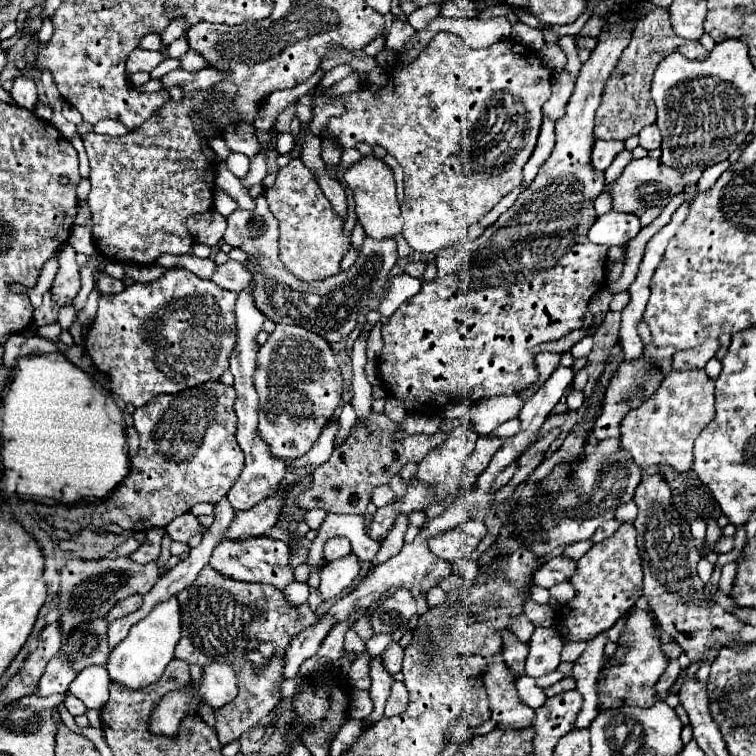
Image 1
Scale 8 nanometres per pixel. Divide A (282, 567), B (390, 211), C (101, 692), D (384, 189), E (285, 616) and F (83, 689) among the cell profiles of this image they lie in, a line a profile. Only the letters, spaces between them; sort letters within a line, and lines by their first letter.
A
B D
C F
E

